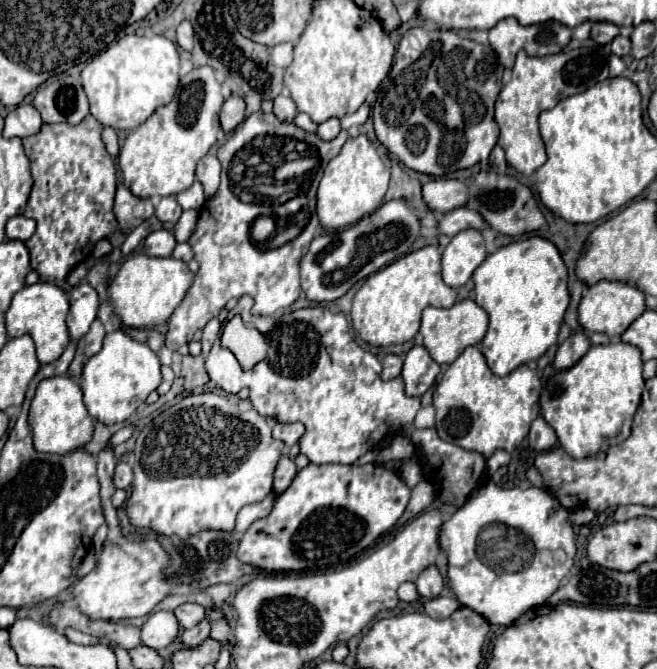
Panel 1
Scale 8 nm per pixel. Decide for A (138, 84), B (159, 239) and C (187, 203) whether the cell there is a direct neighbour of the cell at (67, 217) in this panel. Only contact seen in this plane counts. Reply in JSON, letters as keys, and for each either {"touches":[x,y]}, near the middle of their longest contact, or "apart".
{"A":{"touches":[96,119]},"B":"apart","C":"apart"}

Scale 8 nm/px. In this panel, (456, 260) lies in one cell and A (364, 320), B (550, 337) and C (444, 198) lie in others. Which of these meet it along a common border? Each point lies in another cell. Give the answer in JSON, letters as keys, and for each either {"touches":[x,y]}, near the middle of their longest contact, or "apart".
{"A":{"touches":[440,272]},"B":{"touches":[477,266]},"C":"apart"}

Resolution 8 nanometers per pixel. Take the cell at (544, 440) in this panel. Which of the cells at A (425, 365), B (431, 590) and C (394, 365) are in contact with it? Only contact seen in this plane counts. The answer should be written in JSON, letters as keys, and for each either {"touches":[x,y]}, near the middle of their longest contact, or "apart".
{"A":"apart","B":"apart","C":"apart"}

